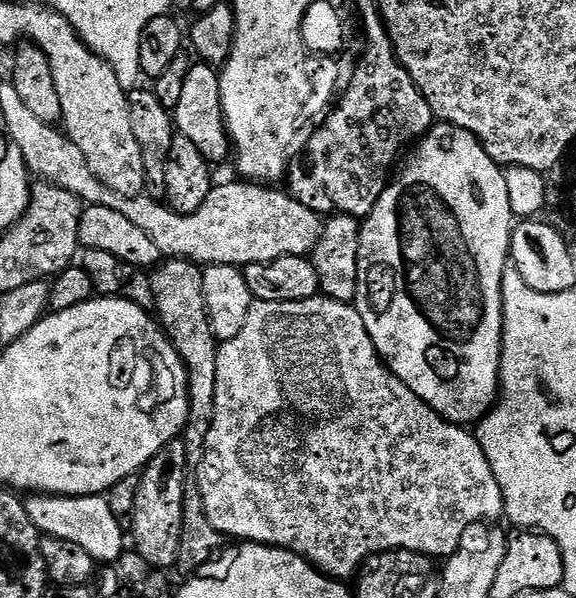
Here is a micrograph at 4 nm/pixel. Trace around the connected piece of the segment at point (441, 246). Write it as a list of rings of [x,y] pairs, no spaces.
[[[438,122],[435,126],[425,134],[421,140],[412,148],[413,156],[409,159],[409,164],[396,172],[395,178],[386,186],[385,191],[379,197],[379,201],[375,205],[375,209],[371,209],[371,213],[365,216],[361,223],[361,244],[359,245],[359,281],[357,282],[357,297],[355,306],[359,317],[363,317],[363,325],[367,325],[367,333],[371,333],[371,341],[375,345],[375,349],[381,355],[381,360],[385,362],[390,373],[395,377],[399,377],[399,381],[403,381],[403,385],[407,385],[407,389],[411,389],[411,393],[415,393],[415,397],[419,397],[431,409],[435,409],[435,413],[439,413],[449,422],[458,425],[473,425],[485,418],[490,411],[493,410],[499,399],[499,384],[501,382],[501,372],[503,370],[503,360],[501,357],[501,342],[503,341],[503,293],[501,286],[503,285],[503,273],[507,264],[511,259],[511,240],[513,238],[513,228],[515,226],[515,216],[511,209],[511,201],[507,198],[507,181],[505,180],[505,172],[500,163],[496,163],[494,159],[487,153],[487,149],[483,149],[481,142],[471,133],[467,133],[467,129],[459,129],[450,123]]]

